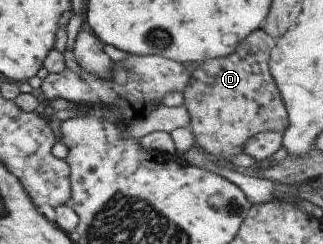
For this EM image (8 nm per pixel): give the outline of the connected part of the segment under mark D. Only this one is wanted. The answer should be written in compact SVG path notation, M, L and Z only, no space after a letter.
M263 29L253 30L244 41L240 42L238 50L233 54L203 61L192 71L193 78L183 93L183 104L189 110L192 122L190 129L195 133L198 146L219 160L229 160L245 152L246 145L257 133L267 131L282 133L287 128L288 113L267 66L269 52L275 44L275 39Z

